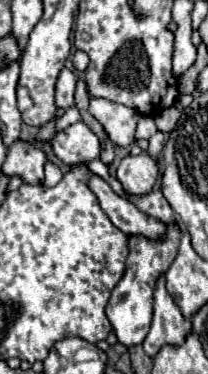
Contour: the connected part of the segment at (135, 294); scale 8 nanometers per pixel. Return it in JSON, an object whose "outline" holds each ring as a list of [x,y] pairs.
{"outline":[[[168,225],[168,233],[162,241],[148,241],[140,237],[130,237],[130,255],[126,261],[126,273],[120,279],[120,283],[114,287],[112,297],[106,305],[106,317],[114,327],[114,333],[118,341],[126,347],[140,345],[146,337],[146,331],[150,329],[152,319],[152,293],[156,279],[168,271],[170,263],[176,257],[178,243],[180,243],[182,231],[178,227]]]}

